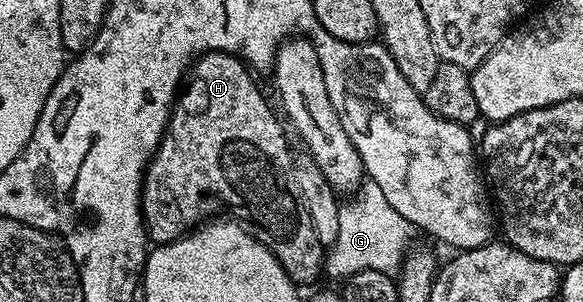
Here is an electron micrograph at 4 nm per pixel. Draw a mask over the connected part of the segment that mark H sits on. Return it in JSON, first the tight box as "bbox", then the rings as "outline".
{"bbox":[140,51,326,283],"outline":[[[210,51],[192,64],[188,88],[186,83],[177,94],[172,105],[172,116],[168,118],[168,127],[164,131],[164,140],[144,172],[144,187],[140,190],[144,227],[153,244],[172,243],[211,220],[219,207],[225,207],[228,211],[236,211],[235,218],[243,221],[252,236],[266,245],[270,253],[274,253],[293,283],[312,283],[316,278],[321,278],[326,248],[318,241],[318,233],[314,233],[314,225],[307,211],[292,192],[294,155],[288,152],[285,124],[276,120],[271,105],[264,100],[263,93],[256,88],[252,78],[253,72],[241,60],[224,51]]]}

